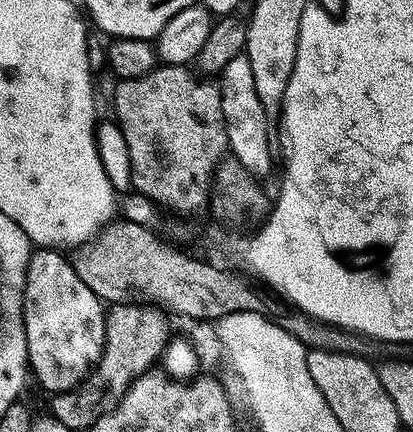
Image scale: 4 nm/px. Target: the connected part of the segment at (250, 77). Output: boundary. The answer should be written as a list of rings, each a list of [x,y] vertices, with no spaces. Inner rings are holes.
[[[247,54],[233,55],[220,71],[218,82],[222,97],[222,117],[226,117],[226,137],[231,158],[242,161],[251,175],[265,177],[272,171],[272,135],[268,132],[270,116],[258,101],[254,85],[254,69],[250,69]]]

